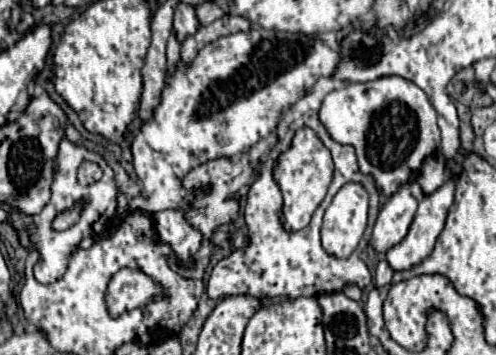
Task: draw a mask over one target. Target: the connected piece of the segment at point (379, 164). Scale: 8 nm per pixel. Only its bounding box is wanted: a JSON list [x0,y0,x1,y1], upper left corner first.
[319,77,441,197]

